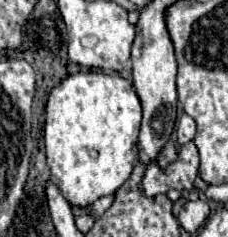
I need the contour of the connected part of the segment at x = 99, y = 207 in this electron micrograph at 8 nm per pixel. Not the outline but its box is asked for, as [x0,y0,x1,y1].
[90,195,114,218]

